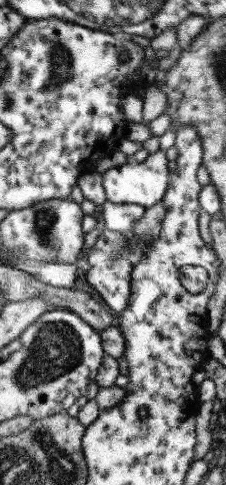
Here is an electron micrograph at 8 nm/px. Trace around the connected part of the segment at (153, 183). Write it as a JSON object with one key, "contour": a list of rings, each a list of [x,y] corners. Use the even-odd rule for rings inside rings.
{"contour":[[[156,150],[142,161],[135,165],[123,164],[106,169],[102,174],[102,187],[108,201],[122,205],[122,203],[132,203],[143,208],[150,207],[162,199],[162,195],[168,189],[170,181],[170,170],[168,170],[168,160],[164,150]]]}

